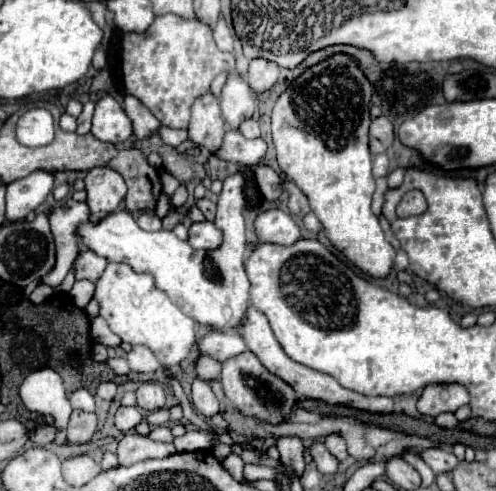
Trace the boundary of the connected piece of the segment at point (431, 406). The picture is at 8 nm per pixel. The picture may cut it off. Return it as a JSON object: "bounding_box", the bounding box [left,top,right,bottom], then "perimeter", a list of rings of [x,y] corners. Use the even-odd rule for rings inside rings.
{"bounding_box":[418,384,468,416],"perimeter":[[[430,384],[418,398],[418,412],[424,416],[438,416],[444,412],[456,412],[468,404],[468,390],[460,384]]]}

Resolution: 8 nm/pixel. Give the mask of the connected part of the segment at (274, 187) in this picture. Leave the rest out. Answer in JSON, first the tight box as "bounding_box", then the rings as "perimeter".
{"bounding_box":[254,166,284,200],"perimeter":[[[258,166],[258,168],[254,168],[254,172],[256,172],[256,182],[258,182],[262,196],[266,200],[280,198],[282,190],[284,190],[284,186],[282,186],[284,180],[270,166]]]}

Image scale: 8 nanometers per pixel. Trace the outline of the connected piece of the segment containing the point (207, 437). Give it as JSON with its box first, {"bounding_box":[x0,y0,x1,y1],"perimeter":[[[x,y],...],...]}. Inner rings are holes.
{"bounding_box":[173,430,215,452],"perimeter":[[[188,430],[184,435],[173,440],[177,452],[195,452],[208,450],[211,447],[215,434],[203,430]]]}

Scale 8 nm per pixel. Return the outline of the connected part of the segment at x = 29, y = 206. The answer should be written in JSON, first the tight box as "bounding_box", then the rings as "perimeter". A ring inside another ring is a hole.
{"bounding_box":[6,170,54,220],"perimeter":[[[36,170],[34,174],[10,182],[6,186],[6,220],[24,220],[28,212],[36,210],[52,192],[54,176],[50,172]]]}

